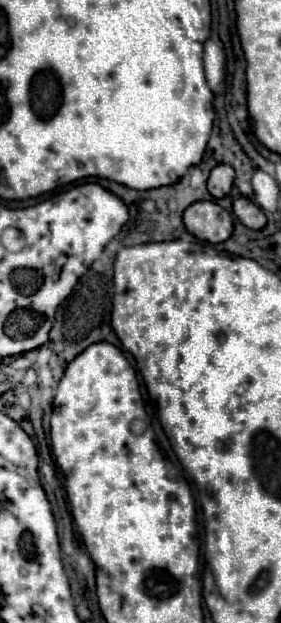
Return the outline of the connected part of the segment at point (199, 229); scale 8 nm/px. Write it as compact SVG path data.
M215 202L191 204L183 214L183 222L187 232L211 244L225 242L233 232L231 214Z

